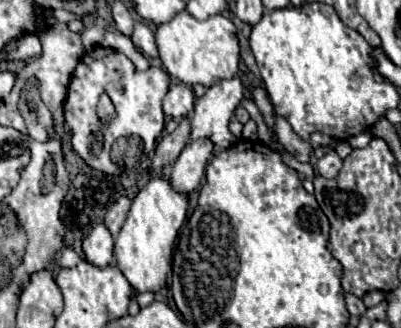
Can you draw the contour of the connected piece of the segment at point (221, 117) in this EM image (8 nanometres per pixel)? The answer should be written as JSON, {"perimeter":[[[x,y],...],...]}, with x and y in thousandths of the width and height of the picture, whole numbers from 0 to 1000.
{"perimeter":[[[601,235],[546,241],[516,265],[511,290],[486,314],[486,345],[476,357],[476,424],[521,418],[551,454],[586,442],[591,424],[571,405],[571,363],[581,357],[586,326],[606,296],[611,265]]]}

